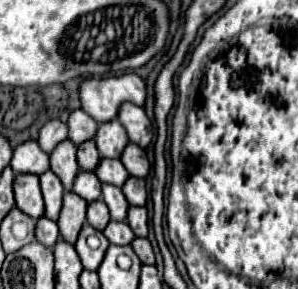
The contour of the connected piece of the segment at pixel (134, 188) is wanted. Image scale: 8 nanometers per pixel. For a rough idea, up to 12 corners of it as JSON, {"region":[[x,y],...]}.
{"region":[[129,175],[121,191],[131,205],[145,205],[147,183]]}

